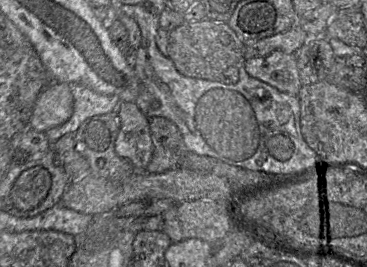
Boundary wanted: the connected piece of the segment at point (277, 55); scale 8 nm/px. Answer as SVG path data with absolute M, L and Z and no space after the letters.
M273 51L266 56L246 59L246 72L280 92L298 96L302 87L297 69L296 54Z

